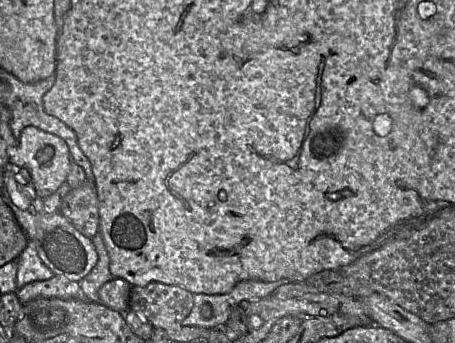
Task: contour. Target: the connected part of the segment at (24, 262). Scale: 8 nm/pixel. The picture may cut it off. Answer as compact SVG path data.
M28 241L19 256L17 270L17 287L21 288L34 281L52 278L55 273L39 257L34 242Z

